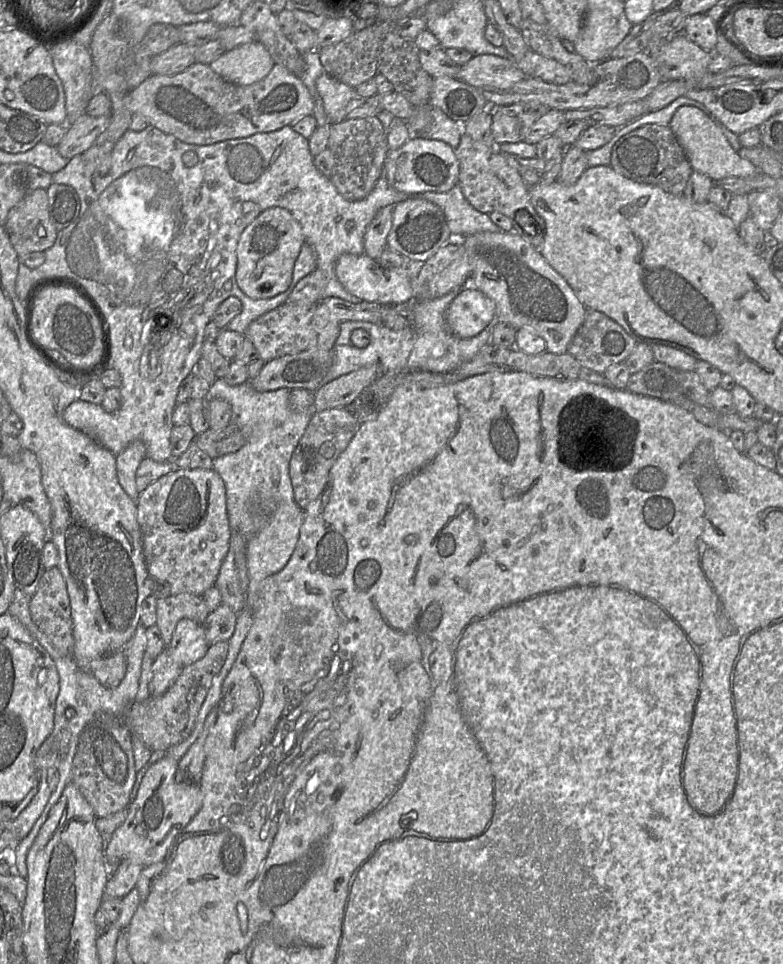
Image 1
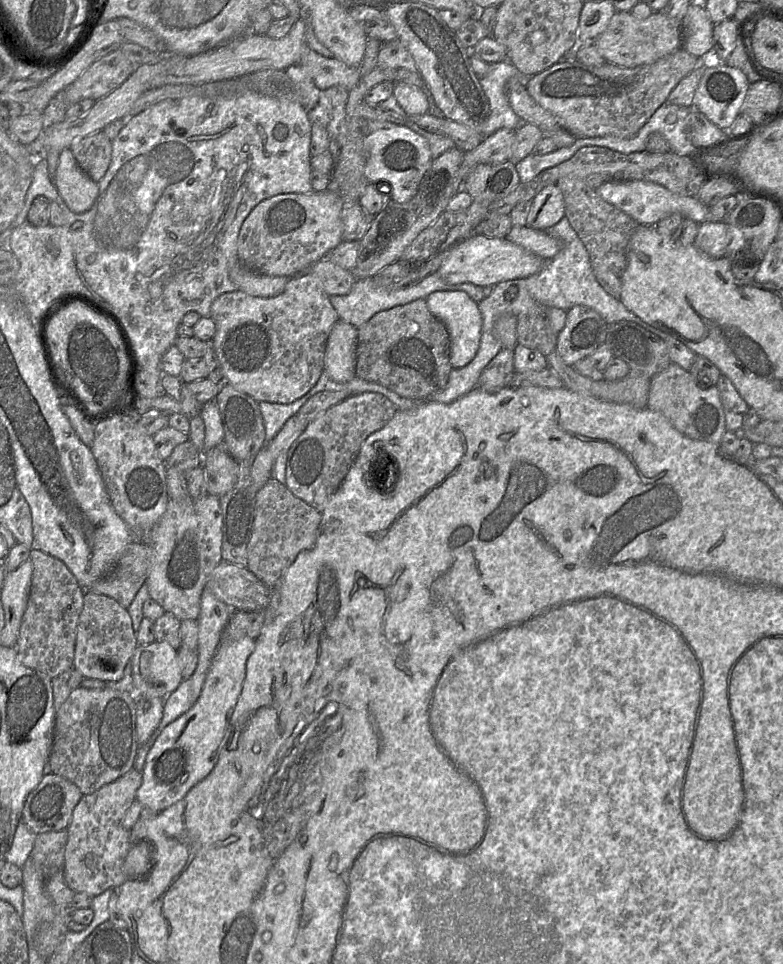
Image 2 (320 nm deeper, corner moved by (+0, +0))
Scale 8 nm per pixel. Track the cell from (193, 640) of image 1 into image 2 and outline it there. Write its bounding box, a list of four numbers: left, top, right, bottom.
[130,641,183,698]

